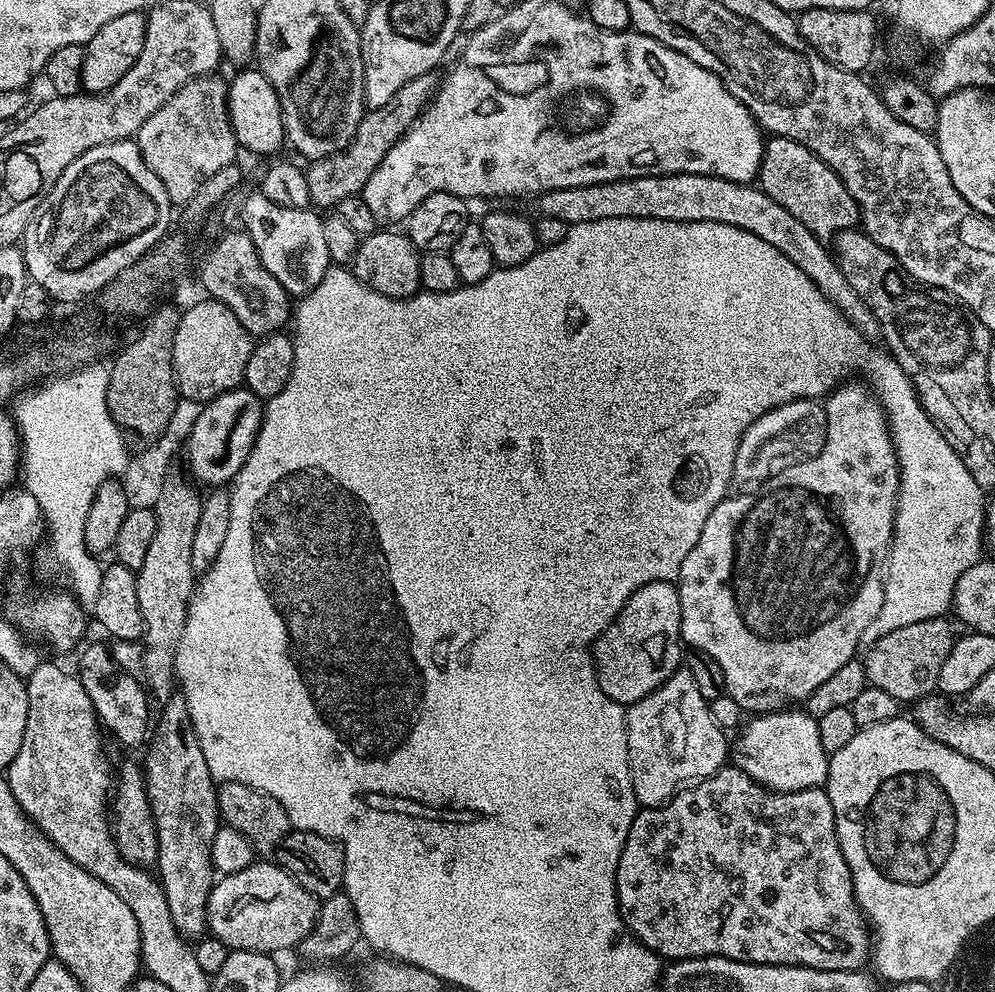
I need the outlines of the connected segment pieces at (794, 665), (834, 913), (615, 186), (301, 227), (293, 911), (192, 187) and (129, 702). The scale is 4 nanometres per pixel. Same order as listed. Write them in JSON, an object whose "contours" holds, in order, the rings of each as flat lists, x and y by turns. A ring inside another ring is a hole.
{"contours":[[[845,382,832,389,823,401,823,408,826,416,826,438,825,445,822,446,821,452,817,456,797,459,795,462,788,463,775,476,770,477,759,490,754,494,749,494,748,500,739,500,736,494,729,494,724,497,722,502,718,502,718,506,714,506,714,510,710,510,710,518,706,518,706,526,702,526,702,534,698,538,698,542,694,546,694,550,690,550,690,554,686,554,686,562,682,562,682,570,680,571,680,579,675,581,676,589,680,595,680,639,689,649,697,648,706,654,710,654,710,658,714,658,714,662,718,662,718,666,722,666,722,675,726,677,726,686,724,691,730,698,734,698,734,702,738,702,738,706,742,706,745,713,763,714,765,712,782,712,791,709,799,702,807,701,810,694,814,694,814,690,818,690,818,686,822,686,822,682,826,682,826,678,831,678,841,666,846,666,846,662,850,662,856,655,856,648,861,647,860,639,866,630,866,626,870,626,870,622,874,622,874,614,878,614,878,610,882,608,882,598,884,597,884,573,886,571,885,560,888,555,889,548,892,547,892,527,896,521,896,501,900,494,900,463,896,460,896,448,892,444,892,436,888,432,887,427,880,426,876,432,876,412,878,416,878,402,867,383,852,384,856,382],[876,440,876,488,872,488,872,443]],[[725,766,658,808,641,807,630,826,630,834,626,834,626,846,622,846,622,858,616,871,616,897,620,916,628,931,650,951,668,962,693,960,699,956,721,956,751,964,785,964,818,970,860,970,870,960,870,928,860,914,852,885,852,871,836,837,834,806,829,802,828,793,823,787,797,792,774,792,754,782,754,778,746,775,741,768]],[[674,174,660,176,639,176,602,182,594,186,578,186,566,190,550,190,539,193,540,216,558,218,569,226,582,222,601,221,602,218,654,217,668,221,716,221,738,226,748,233,770,243,780,253,786,255,816,286,869,343,881,339,881,328,873,311,855,293,829,247,808,230,801,221,790,214,784,206,779,206,752,184,730,182,729,179,712,175]],[[252,190,252,193,240,204,240,220,244,223,241,224,243,231,248,233,250,242,254,242,254,250,258,254,262,266,282,285,289,297,299,298,306,295,327,274,330,261,325,239,322,238,323,219,319,211,313,210,311,207,278,206,274,202,270,202,270,198,266,198,258,190]],[[253,862,246,866,246,870,238,870,238,874,220,876,213,883,210,902,208,903,208,926,207,931,218,937,229,950,250,950,251,952,266,952,277,954,287,948,295,949,310,934,310,930,316,921,318,901,310,895,285,868,281,868,275,862,260,864]],[[216,79,187,80,142,122,134,137,146,166,158,174,162,186,166,186,166,194,176,206,191,202,206,178,214,178,218,170,237,159,238,145,228,118,228,86,223,79]],[[107,643,87,644,79,649,81,652,78,675,82,686,86,686,86,694,90,694,90,702,96,711,97,720,106,729,107,735,109,732,118,743,125,744,128,748,136,748,141,743,141,747,150,736,150,696,145,685,133,673,122,670,122,666,114,662]]]}

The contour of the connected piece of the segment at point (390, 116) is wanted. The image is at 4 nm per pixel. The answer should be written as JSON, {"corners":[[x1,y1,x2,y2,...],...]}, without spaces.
{"corners":[[432,72,422,74,418,78,406,82,406,86,402,86,402,90,398,90,398,94,394,94,394,98,390,98,390,102,377,108,368,108,358,122,354,138,344,151,321,160,313,160,307,165,308,199,317,209,335,209,336,204,342,202,342,198,359,196,363,193,370,174,374,174,374,170,378,168,382,158,386,158,390,146,394,146,394,142,404,136,404,131,412,125,418,113,425,107,430,93,438,84,437,77,434,77]]}

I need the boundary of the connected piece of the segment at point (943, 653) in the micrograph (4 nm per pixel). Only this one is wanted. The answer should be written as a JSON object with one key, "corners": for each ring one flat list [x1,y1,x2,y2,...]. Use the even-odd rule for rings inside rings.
{"corners":[[941,618,913,622,911,626,902,626,886,634,886,638,878,638,878,642,867,649,868,657,862,660,869,684,878,686,878,690,886,690,886,694,901,702,915,702,933,695,938,686,938,674,950,654,954,639,952,628,946,621]]}

